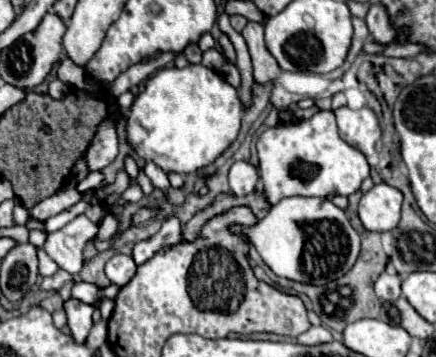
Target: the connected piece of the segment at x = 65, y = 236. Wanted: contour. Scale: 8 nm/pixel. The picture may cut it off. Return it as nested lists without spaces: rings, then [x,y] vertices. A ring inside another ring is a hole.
[[[78,215],[74,221],[70,221],[58,231],[52,233],[44,231],[46,233],[44,251],[58,263],[60,269],[76,275],[84,265],[82,249],[96,235],[96,231],[98,231],[96,223],[92,223],[86,215]]]

